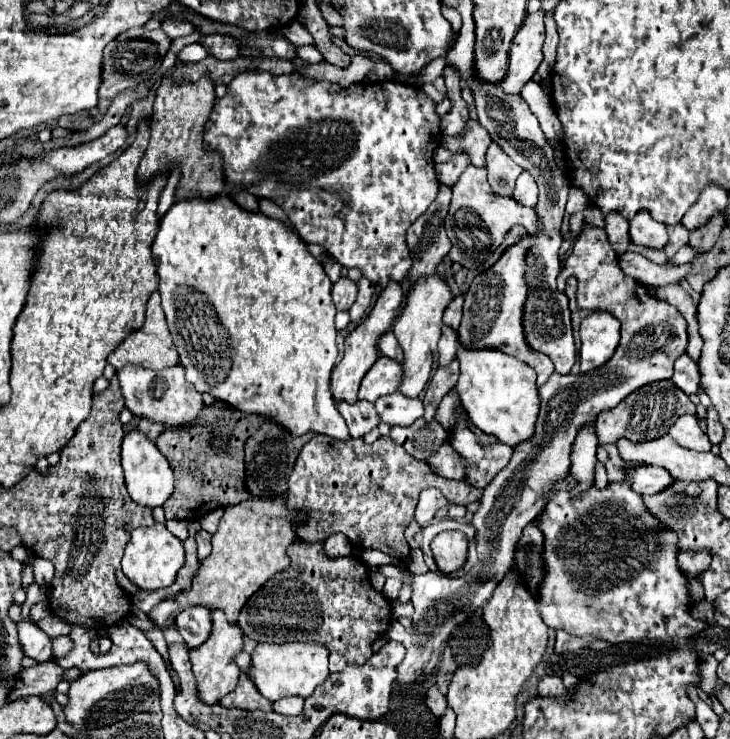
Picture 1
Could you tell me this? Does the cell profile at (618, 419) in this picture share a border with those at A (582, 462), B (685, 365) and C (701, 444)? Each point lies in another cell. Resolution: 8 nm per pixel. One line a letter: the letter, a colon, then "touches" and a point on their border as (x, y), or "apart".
A: touches (595, 434)
B: touches (679, 388)
C: touches (675, 422)

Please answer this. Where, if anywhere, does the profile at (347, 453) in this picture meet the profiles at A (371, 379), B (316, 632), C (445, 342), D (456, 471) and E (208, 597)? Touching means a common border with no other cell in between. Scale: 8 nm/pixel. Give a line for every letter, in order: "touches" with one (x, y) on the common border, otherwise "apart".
A: apart
B: touches (315, 541)
C: apart
D: touches (440, 474)
E: touches (296, 520)

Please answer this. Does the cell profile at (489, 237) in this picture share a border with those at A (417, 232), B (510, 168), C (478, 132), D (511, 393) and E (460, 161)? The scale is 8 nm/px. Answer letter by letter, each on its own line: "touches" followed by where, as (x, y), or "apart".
A: touches (444, 222)
B: touches (491, 187)
C: touches (477, 166)
D: apart
E: touches (459, 175)

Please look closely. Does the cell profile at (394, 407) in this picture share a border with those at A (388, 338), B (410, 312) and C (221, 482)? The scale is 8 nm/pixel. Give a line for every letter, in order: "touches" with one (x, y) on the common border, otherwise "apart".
A: apart
B: touches (407, 395)
C: apart

